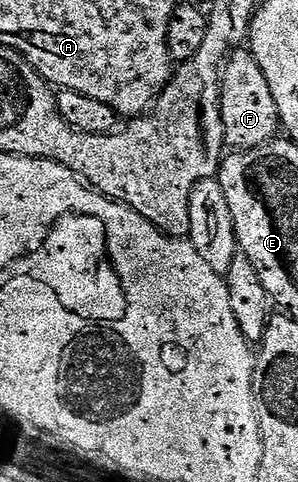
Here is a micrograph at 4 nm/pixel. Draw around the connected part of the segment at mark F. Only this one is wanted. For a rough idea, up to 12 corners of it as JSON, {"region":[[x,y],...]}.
{"region":[[248,48],[221,74],[225,144],[258,149],[282,132],[271,86]]}

